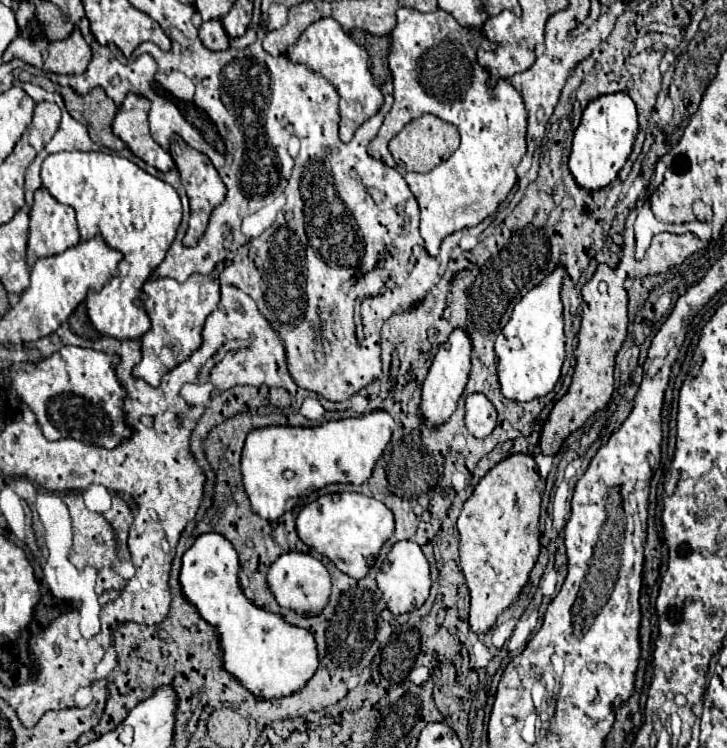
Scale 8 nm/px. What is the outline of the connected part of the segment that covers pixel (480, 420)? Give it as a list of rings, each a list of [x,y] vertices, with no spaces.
[[[473,393],[465,407],[465,427],[473,437],[487,437],[497,423],[497,413],[483,393]]]

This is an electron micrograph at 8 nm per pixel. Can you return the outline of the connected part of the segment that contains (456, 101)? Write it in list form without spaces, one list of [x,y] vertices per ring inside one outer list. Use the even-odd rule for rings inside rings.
[[[399,7],[397,9],[397,27],[391,33],[391,53],[389,53],[389,69],[393,75],[393,107],[387,113],[377,137],[369,143],[369,155],[373,155],[375,159],[383,161],[385,165],[397,169],[403,179],[407,181],[411,193],[415,195],[419,209],[421,209],[421,235],[425,239],[425,247],[429,251],[429,255],[437,255],[439,253],[439,245],[441,241],[461,229],[473,227],[477,223],[481,223],[485,217],[493,215],[495,209],[499,207],[501,201],[505,201],[505,197],[509,195],[509,191],[513,189],[515,181],[517,181],[517,165],[521,163],[521,157],[525,155],[525,133],[527,133],[527,111],[525,111],[525,103],[521,99],[521,95],[515,91],[515,87],[501,79],[495,87],[487,85],[487,69],[479,65],[477,61],[477,47],[479,41],[483,39],[481,31],[475,31],[473,27],[461,27],[459,21],[443,11],[431,11],[431,13],[421,13],[413,7]],[[425,113],[433,113],[439,119],[451,123],[457,127],[459,135],[461,135],[461,145],[459,149],[441,165],[437,165],[435,169],[431,169],[429,173],[409,173],[403,167],[399,167],[387,145],[389,141],[413,119],[425,115]]]

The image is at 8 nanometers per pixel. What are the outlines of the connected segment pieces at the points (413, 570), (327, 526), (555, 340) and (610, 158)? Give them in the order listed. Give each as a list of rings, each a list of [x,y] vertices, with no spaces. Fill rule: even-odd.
[[[399,541],[393,545],[393,549],[387,555],[387,567],[379,571],[377,575],[377,585],[383,593],[383,599],[393,615],[409,613],[413,609],[419,609],[431,589],[431,577],[429,577],[429,561],[421,547],[415,541]]]
[[[361,493],[321,495],[297,515],[297,533],[305,545],[325,555],[345,575],[361,579],[369,573],[383,543],[393,535],[393,513],[381,501]]]
[[[557,265],[555,269],[559,271],[551,271],[515,305],[509,323],[501,329],[501,335],[495,341],[501,393],[507,399],[531,401],[543,397],[561,377],[561,365],[565,359],[561,283],[565,277],[565,267]]]
[[[613,93],[601,95],[593,99],[581,117],[579,127],[573,135],[573,151],[569,155],[569,169],[577,183],[589,191],[607,187],[625,165],[633,141],[637,137],[639,123],[637,123],[637,109],[633,99],[627,93]]]

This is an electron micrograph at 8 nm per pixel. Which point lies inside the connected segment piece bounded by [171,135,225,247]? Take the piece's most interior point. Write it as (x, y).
(204, 187)

